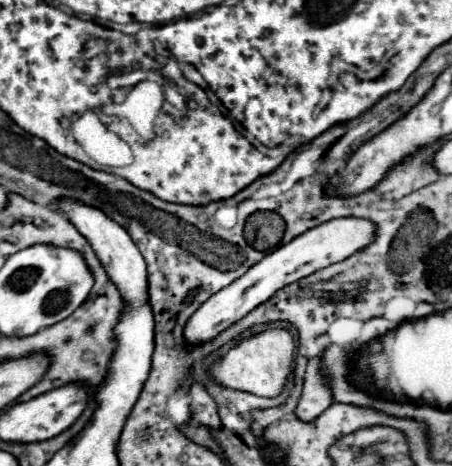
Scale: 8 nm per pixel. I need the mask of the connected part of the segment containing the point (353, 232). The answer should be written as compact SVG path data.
M341 217L341 219L333 219L333 221L327 221L319 227L313 227L313 229L305 231L303 235L295 237L293 241L289 241L285 245L279 245L277 249L267 253L257 265L253 265L243 277L235 279L235 283L227 285L225 289L221 289L213 297L209 297L191 315L191 319L185 325L187 345L193 347L193 345L199 345L199 343L211 341L223 329L227 329L229 325L233 325L235 321L245 317L249 311L253 311L257 305L265 303L281 287L285 287L289 283L295 283L295 281L311 275L311 273L315 273L315 271L319 271L319 269L323 269L331 263L337 263L337 261L343 261L343 259L351 257L359 249L367 247L373 239L375 239L375 225L371 221Z

